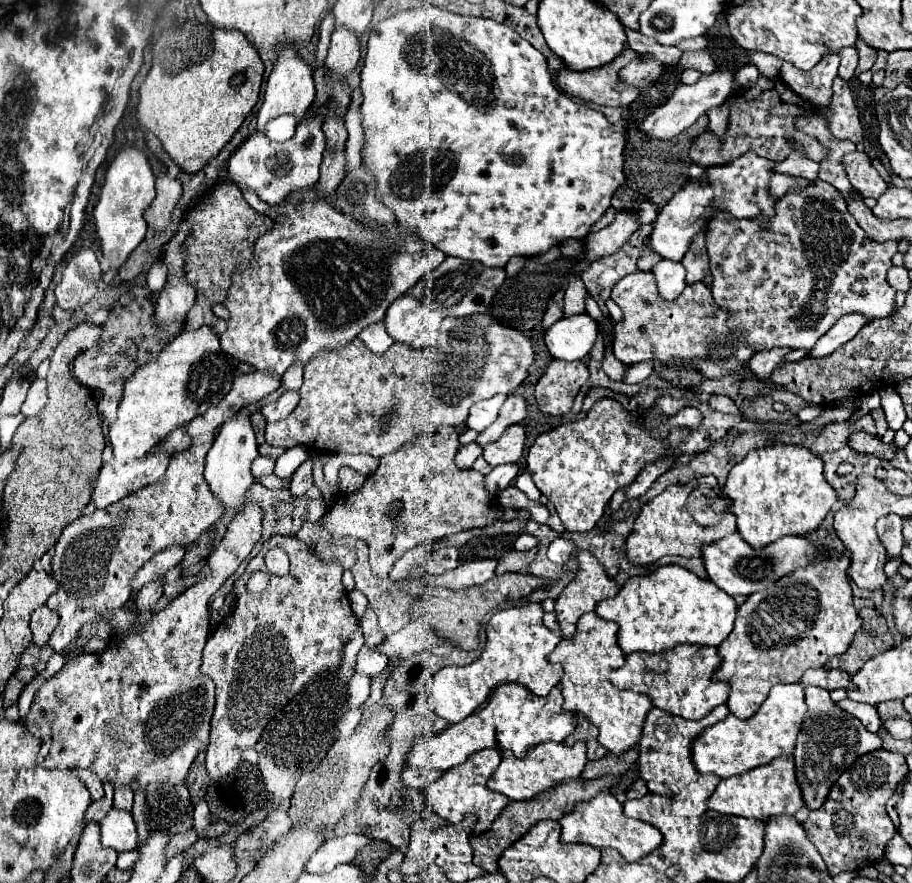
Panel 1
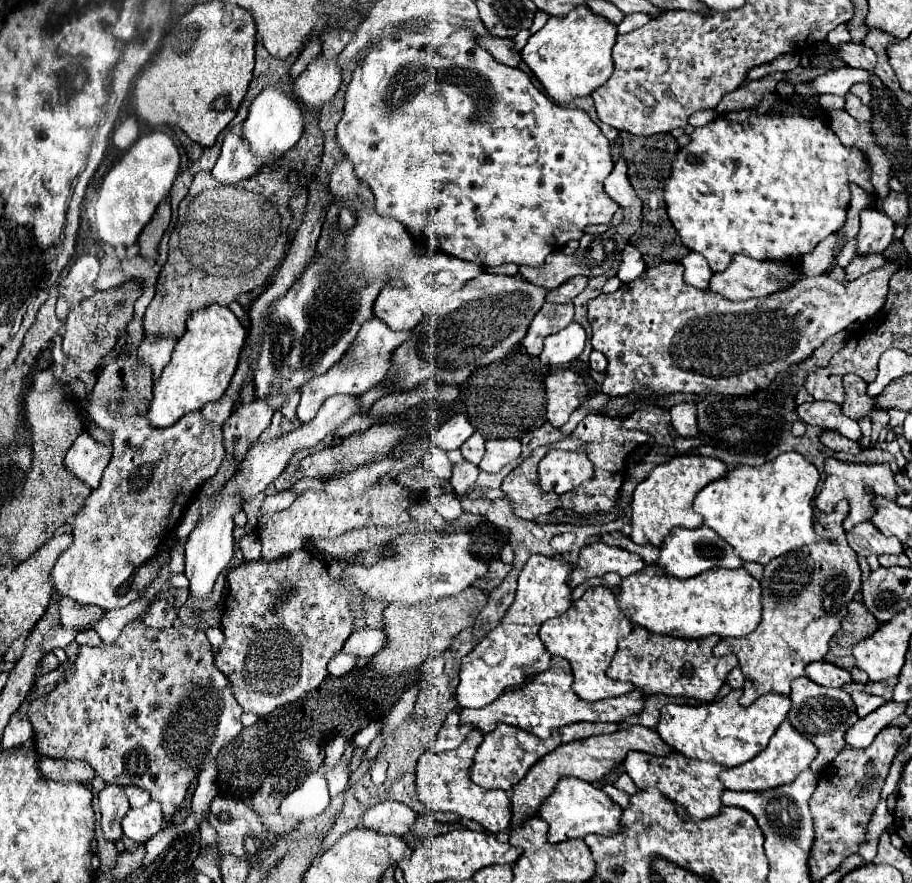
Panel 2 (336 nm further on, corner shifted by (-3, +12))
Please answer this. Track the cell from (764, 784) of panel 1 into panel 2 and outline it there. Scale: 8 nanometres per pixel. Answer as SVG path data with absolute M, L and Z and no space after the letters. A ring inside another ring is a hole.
M785 721L777 729L777 735L769 741L769 747L765 751L761 751L761 755L757 755L757 759L751 759L749 763L743 763L741 767L723 769L719 779L725 785L725 789L731 789L731 791L765 791L765 789L773 789L773 787L795 781L795 777L801 771L809 769L809 765L815 757L817 757L817 747L813 743L809 743L803 735L799 735L791 727L789 721Z

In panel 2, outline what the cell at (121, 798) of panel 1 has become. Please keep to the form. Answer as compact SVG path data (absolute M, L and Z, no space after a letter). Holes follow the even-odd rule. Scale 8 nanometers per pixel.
M125 787L125 795L129 797L129 803L131 807L143 807L145 803L149 803L149 793L145 789L139 789L139 787Z

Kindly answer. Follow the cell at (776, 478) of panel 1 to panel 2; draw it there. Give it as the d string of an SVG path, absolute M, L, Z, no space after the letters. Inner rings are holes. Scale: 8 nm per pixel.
M783 453L759 467L737 465L725 477L703 487L693 509L717 531L743 561L767 565L771 559L813 543L813 497L821 475L801 453Z

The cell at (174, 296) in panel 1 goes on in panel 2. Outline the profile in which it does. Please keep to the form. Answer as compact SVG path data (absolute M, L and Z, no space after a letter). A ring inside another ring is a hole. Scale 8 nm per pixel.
M143 337L141 345L139 345L139 357L145 365L149 365L153 369L153 379L157 379L163 371L163 367L169 363L171 359L171 351L175 345L177 337Z

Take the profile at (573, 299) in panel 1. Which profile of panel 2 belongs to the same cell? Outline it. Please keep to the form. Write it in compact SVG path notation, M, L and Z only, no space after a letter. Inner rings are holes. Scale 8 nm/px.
M543 303L533 323L529 325L527 337L521 341L521 351L527 351L527 355L531 357L541 355L545 337L567 327L573 321L573 315L575 315L573 303Z

